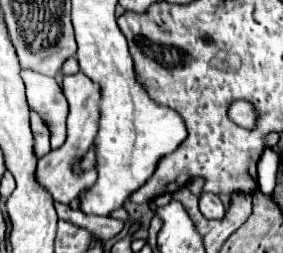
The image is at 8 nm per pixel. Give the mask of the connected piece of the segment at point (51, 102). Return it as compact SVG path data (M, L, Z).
M21 69L21 79L27 91L27 103L31 109L49 121L51 147L57 149L65 141L65 119L67 119L67 99L55 79L39 75L29 69Z

